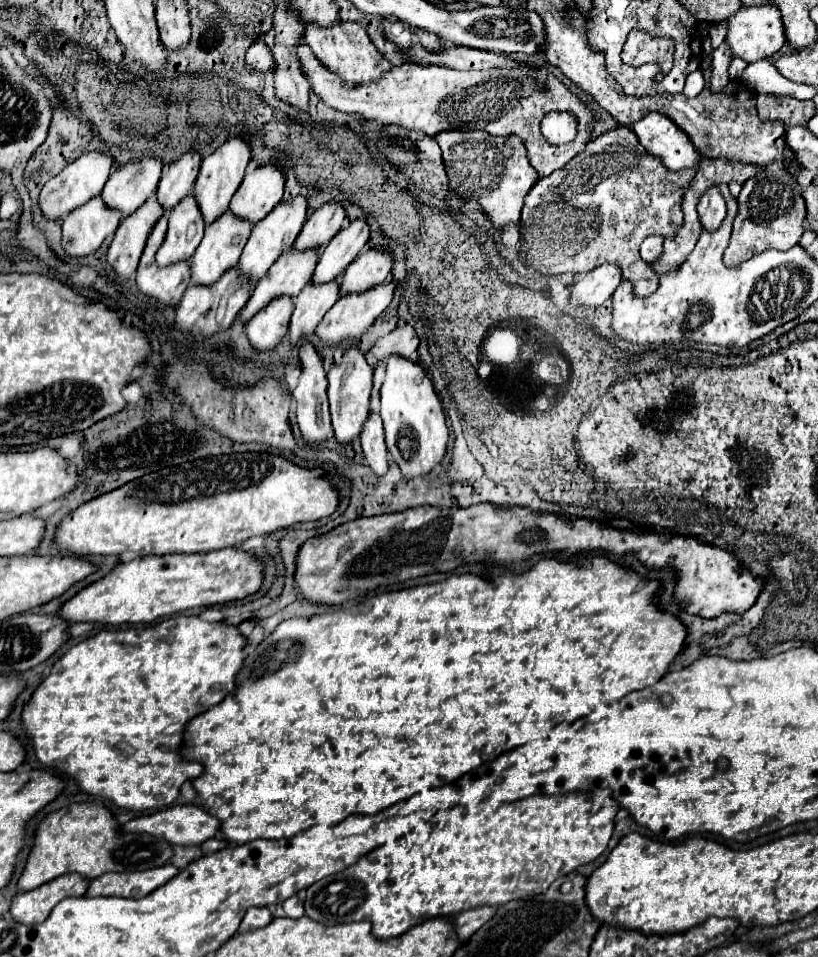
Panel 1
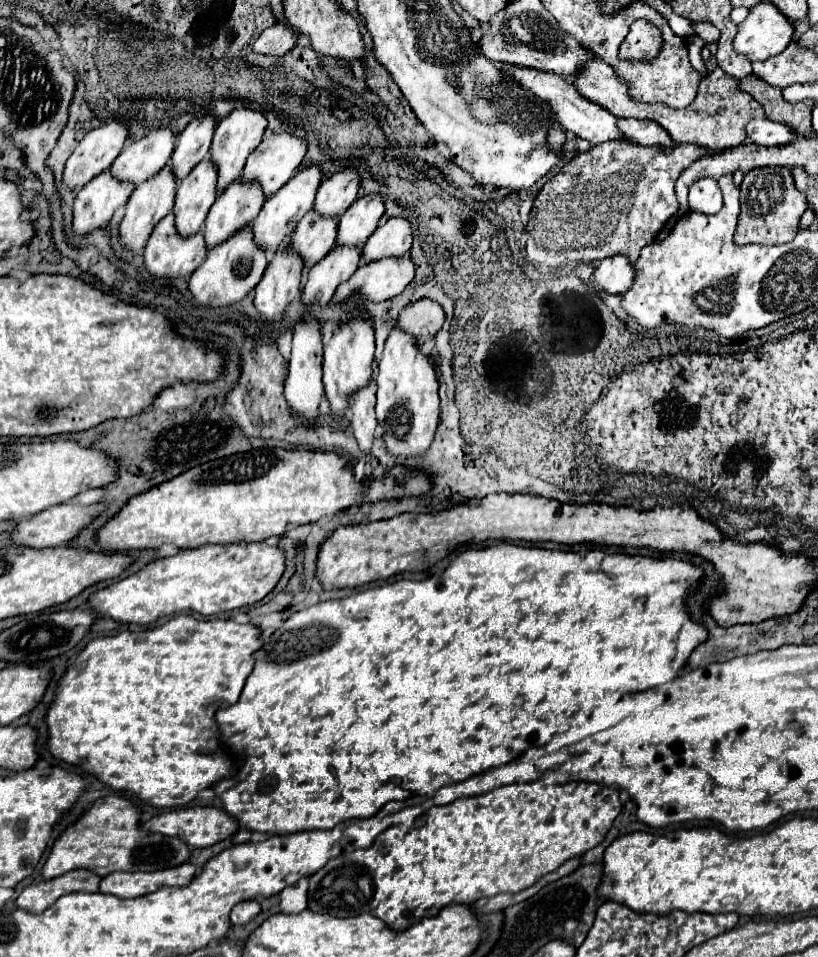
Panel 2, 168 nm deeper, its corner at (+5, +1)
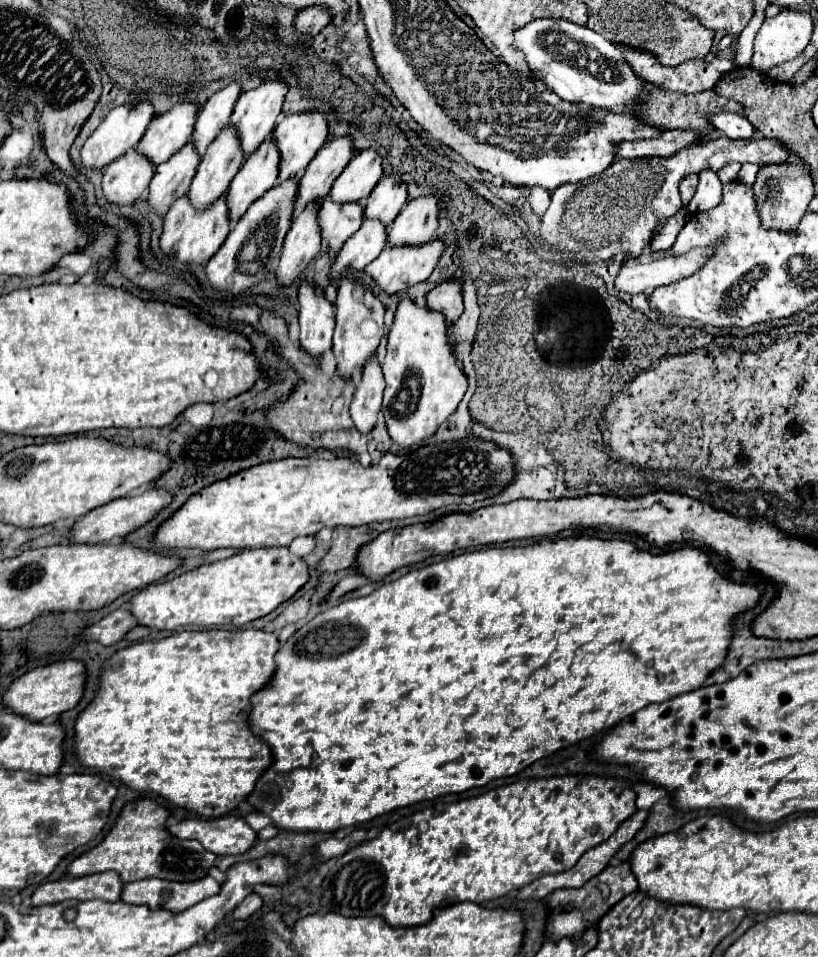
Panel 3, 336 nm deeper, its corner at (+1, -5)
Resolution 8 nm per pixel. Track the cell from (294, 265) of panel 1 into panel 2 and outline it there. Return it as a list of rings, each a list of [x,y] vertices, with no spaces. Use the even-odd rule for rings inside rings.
[[[310,210],[296,226],[294,234],[290,236],[292,248],[304,258],[306,264],[316,264],[330,252],[338,234],[338,222],[332,216],[320,216],[318,212]]]

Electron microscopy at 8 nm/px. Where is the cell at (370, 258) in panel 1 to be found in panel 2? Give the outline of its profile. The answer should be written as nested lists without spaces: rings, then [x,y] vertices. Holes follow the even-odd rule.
[[[394,216],[380,222],[380,226],[374,230],[374,234],[364,244],[364,256],[362,262],[388,258],[388,256],[404,256],[412,248],[412,226],[406,218]]]

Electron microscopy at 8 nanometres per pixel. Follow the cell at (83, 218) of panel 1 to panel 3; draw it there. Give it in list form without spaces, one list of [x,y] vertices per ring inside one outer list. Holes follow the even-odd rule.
[[[128,150],[118,162],[112,162],[104,170],[102,192],[108,204],[124,206],[142,198],[142,192],[148,188],[154,166],[146,158],[138,158],[134,150]]]

